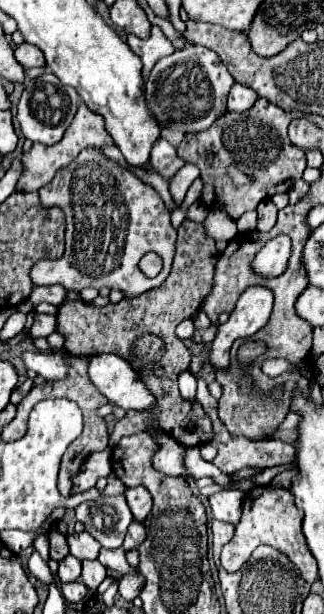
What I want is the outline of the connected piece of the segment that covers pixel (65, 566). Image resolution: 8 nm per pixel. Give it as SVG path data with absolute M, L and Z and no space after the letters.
M72 555L64 557L60 561L60 567L58 567L58 579L62 583L72 583L78 577L80 577L80 561L76 557L72 557Z

